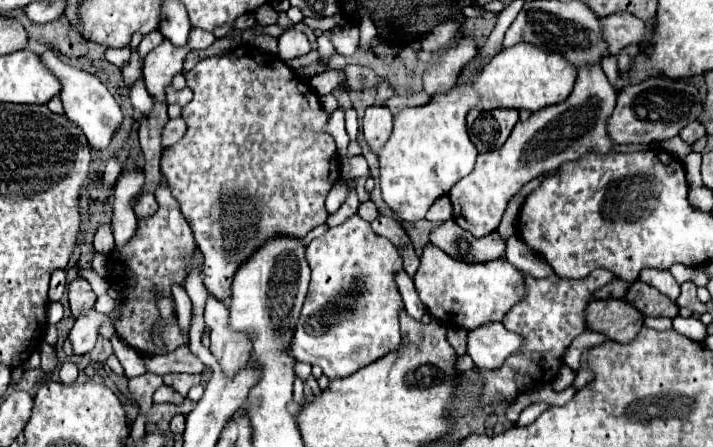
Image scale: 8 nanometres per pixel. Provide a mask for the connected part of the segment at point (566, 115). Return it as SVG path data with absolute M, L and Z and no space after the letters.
M600 64L582 66L570 98L562 104L546 106L534 112L526 122L518 122L502 148L478 154L474 170L450 190L454 220L472 236L482 238L498 228L508 202L524 184L556 170L564 162L582 158L588 152L614 152L614 142L606 134L606 120L616 106L616 90L610 86Z

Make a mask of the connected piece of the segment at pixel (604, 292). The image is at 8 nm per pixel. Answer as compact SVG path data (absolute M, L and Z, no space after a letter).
M614 280L614 282L598 288L598 298L624 298L628 288L630 288L630 282Z

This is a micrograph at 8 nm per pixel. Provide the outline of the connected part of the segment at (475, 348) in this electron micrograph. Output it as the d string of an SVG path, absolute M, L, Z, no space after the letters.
M486 322L468 332L466 350L472 356L476 368L496 370L508 356L518 352L522 342L522 336L508 332L500 322Z

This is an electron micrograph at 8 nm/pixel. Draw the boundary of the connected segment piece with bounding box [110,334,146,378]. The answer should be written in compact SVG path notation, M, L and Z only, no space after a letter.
M112 336L112 348L114 348L114 354L116 354L116 358L120 360L120 364L124 366L124 370L126 370L126 376L128 378L134 378L134 376L142 376L144 372L146 372L146 368L144 368L144 360L140 358L140 354L136 352L136 350L132 350L130 346L126 346L126 344L122 344L122 338L120 336Z

